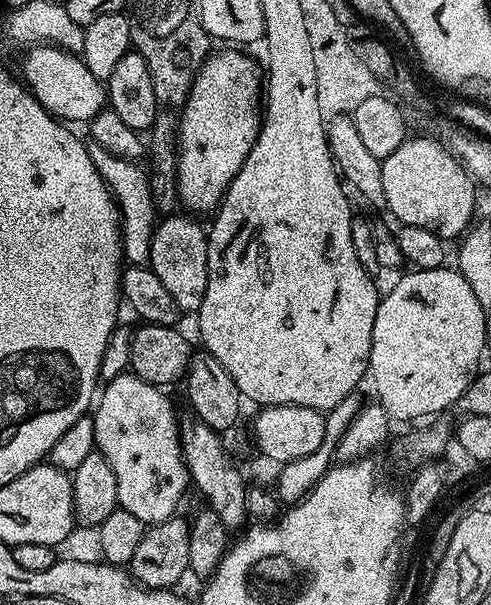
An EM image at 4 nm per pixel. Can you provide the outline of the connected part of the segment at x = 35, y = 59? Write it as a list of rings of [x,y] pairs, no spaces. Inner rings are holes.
[[[31,45],[26,48],[27,56],[23,59],[22,82],[31,96],[45,110],[60,121],[68,124],[86,124],[95,118],[105,107],[105,87],[83,63],[76,52],[64,51],[54,45]]]

